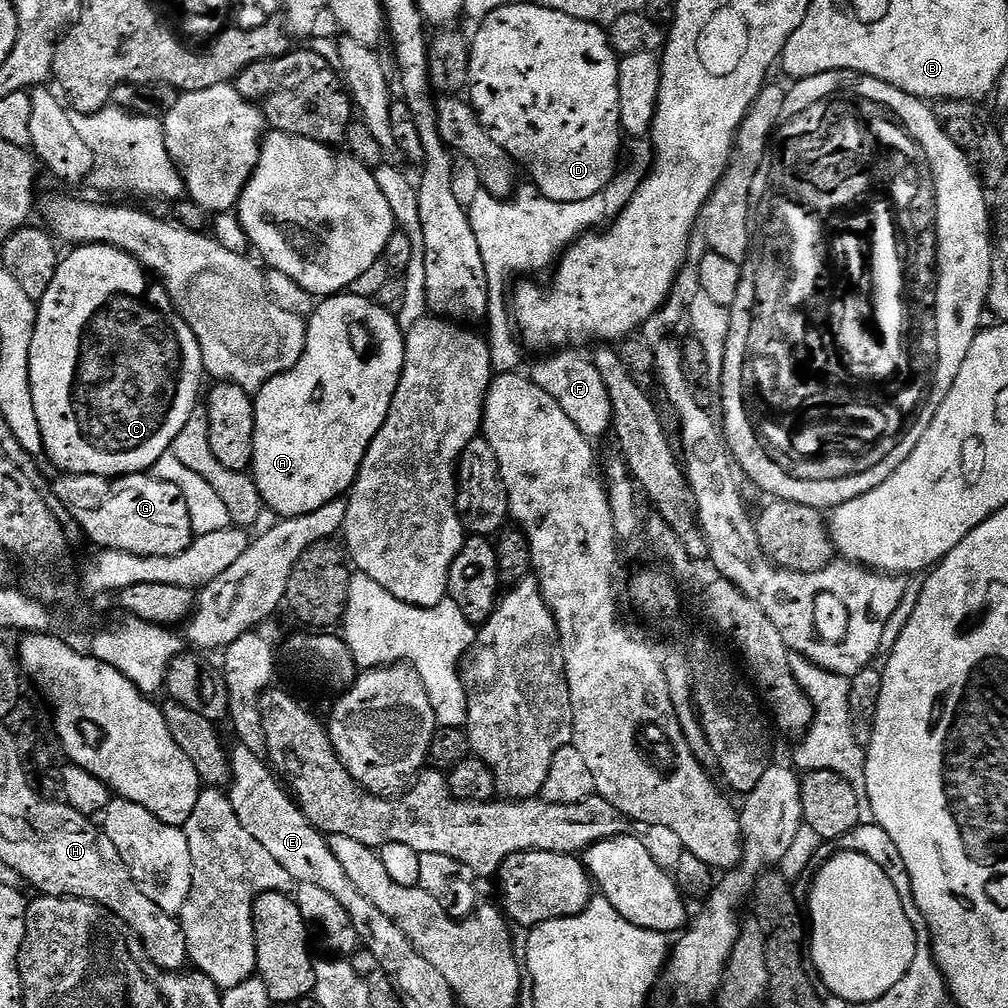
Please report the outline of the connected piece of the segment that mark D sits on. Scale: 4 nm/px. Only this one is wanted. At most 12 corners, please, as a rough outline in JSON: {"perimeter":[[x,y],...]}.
{"perimeter":[[505,3],[470,40],[467,95],[554,202],[622,156],[601,25]]}

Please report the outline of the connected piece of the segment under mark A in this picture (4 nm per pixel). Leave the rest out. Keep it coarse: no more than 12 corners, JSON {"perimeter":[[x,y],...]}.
{"perimeter":[[321,299],[254,396],[280,518],[351,492],[404,369],[375,299]]}

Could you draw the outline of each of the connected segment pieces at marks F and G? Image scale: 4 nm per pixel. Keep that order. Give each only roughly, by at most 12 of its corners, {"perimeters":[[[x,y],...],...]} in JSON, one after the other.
{"perimeters":[[[580,350],[530,378],[589,438],[613,431],[610,390]],[[151,474],[57,475],[50,490],[101,549],[192,545],[186,498]]]}

